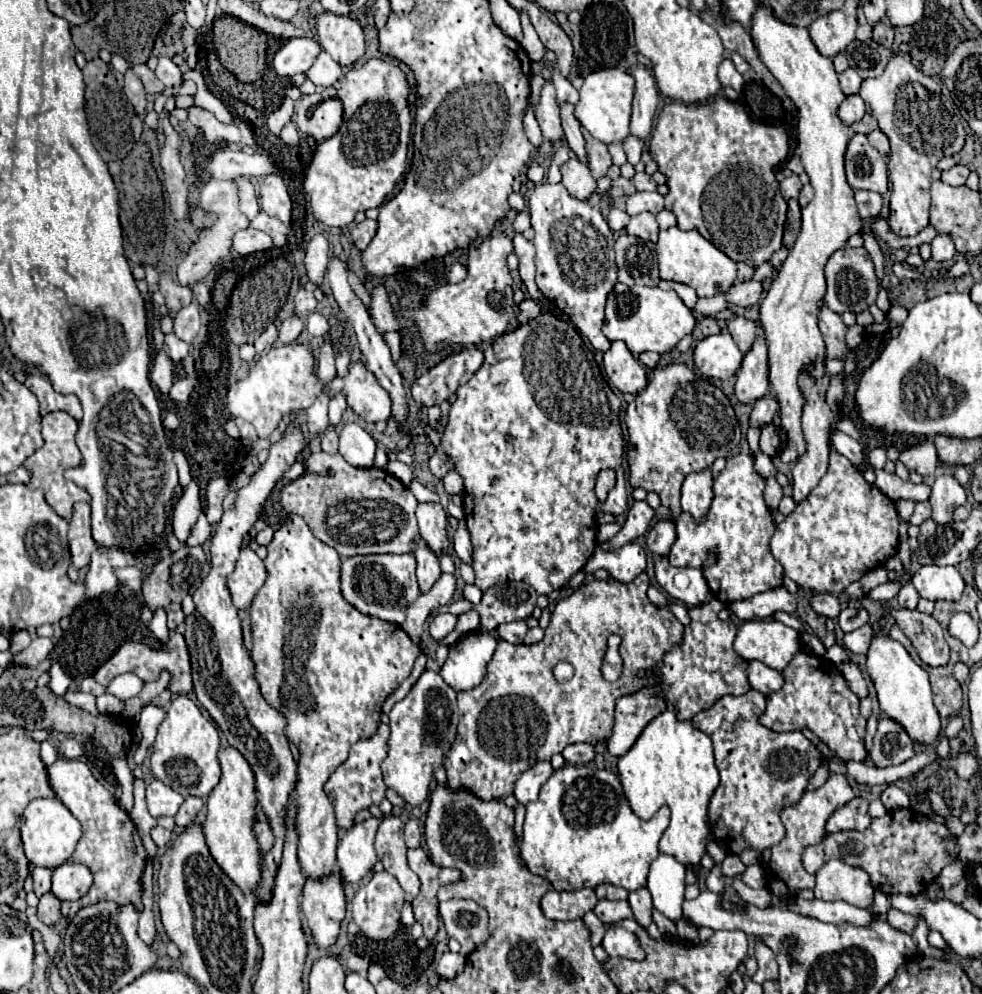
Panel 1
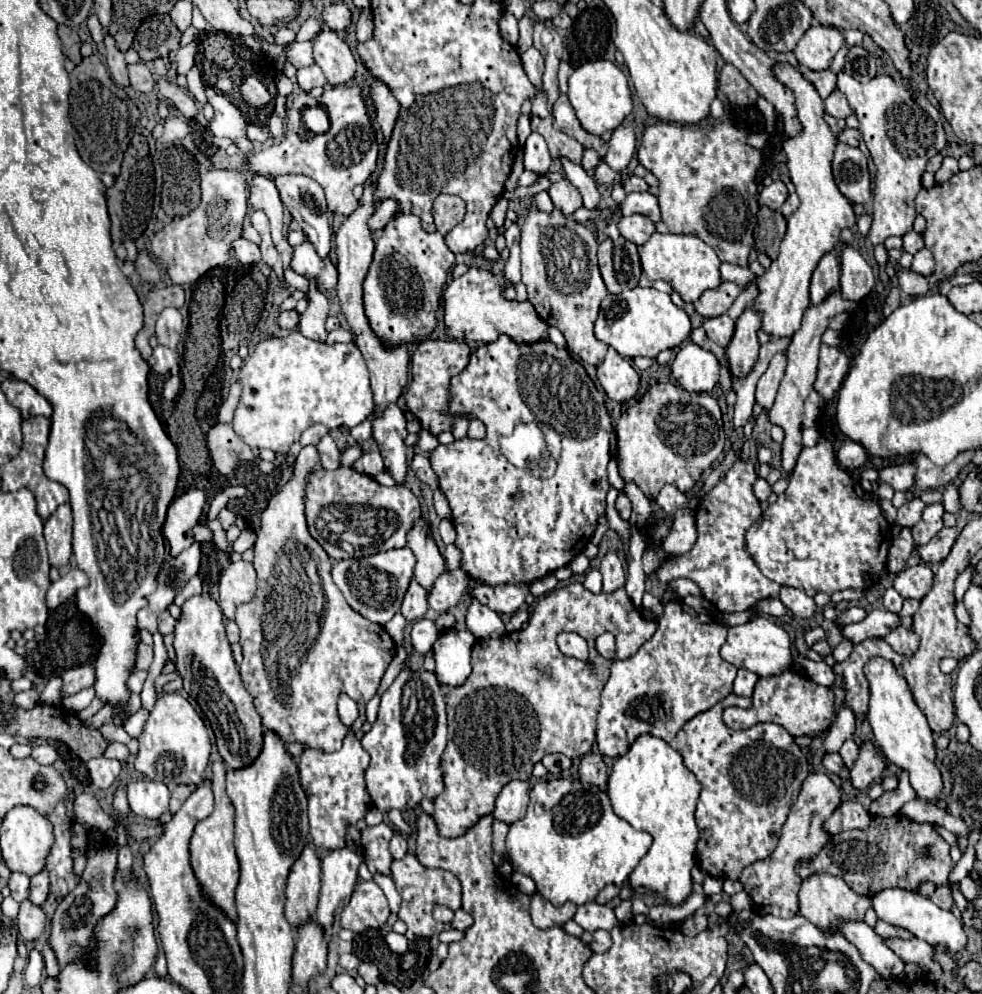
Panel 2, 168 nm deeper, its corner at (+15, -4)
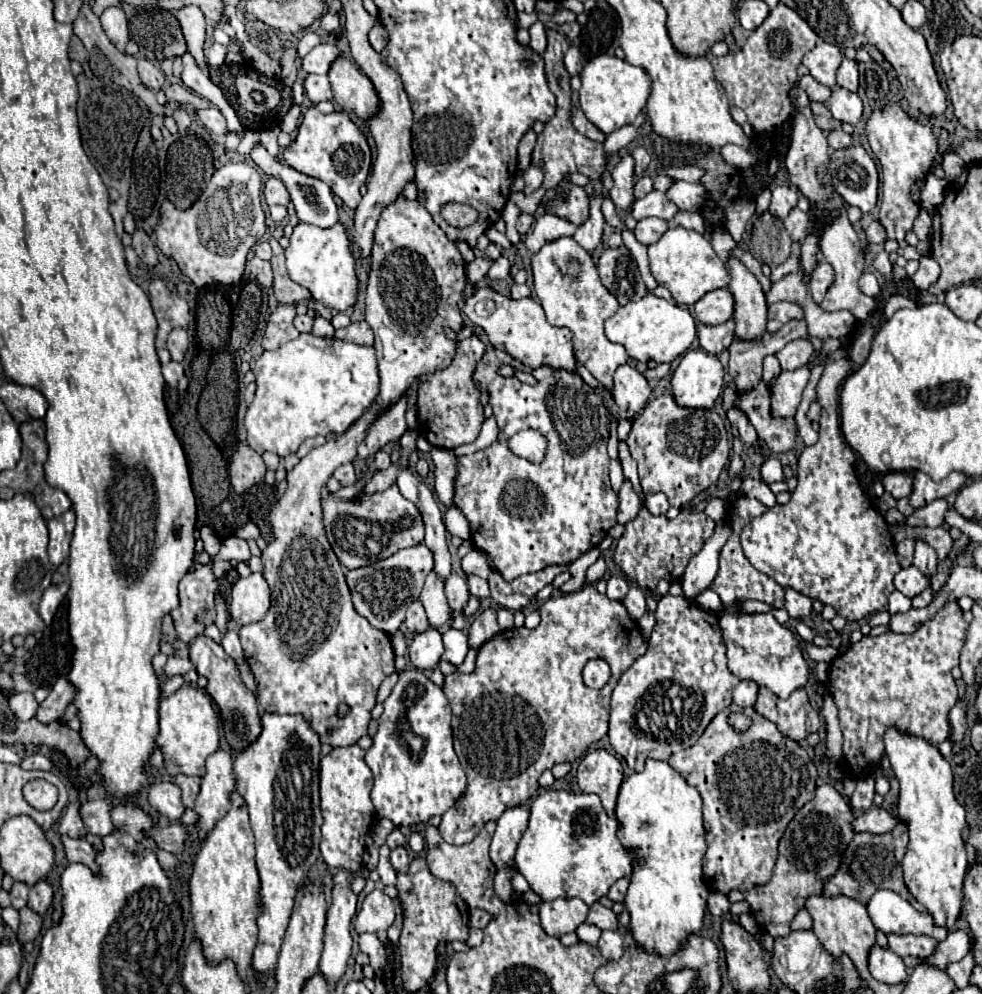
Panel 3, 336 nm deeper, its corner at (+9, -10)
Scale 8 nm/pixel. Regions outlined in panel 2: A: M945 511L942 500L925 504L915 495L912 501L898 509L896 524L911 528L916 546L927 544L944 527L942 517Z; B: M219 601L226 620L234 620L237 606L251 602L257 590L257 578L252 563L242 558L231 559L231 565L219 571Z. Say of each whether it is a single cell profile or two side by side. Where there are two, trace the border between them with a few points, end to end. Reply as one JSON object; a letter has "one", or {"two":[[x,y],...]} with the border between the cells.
{"A":{"two":[[926,504],[918,520],[909,527]]},"B":"one"}

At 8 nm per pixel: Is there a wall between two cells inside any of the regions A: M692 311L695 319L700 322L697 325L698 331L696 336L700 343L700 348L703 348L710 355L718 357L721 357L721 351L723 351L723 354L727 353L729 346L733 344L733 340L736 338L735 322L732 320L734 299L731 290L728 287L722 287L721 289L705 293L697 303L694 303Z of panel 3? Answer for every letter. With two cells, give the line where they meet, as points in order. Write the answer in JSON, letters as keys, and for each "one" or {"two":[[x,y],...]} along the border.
{"A":{"two":[[731,319],[729,318],[712,325],[700,324]]}}

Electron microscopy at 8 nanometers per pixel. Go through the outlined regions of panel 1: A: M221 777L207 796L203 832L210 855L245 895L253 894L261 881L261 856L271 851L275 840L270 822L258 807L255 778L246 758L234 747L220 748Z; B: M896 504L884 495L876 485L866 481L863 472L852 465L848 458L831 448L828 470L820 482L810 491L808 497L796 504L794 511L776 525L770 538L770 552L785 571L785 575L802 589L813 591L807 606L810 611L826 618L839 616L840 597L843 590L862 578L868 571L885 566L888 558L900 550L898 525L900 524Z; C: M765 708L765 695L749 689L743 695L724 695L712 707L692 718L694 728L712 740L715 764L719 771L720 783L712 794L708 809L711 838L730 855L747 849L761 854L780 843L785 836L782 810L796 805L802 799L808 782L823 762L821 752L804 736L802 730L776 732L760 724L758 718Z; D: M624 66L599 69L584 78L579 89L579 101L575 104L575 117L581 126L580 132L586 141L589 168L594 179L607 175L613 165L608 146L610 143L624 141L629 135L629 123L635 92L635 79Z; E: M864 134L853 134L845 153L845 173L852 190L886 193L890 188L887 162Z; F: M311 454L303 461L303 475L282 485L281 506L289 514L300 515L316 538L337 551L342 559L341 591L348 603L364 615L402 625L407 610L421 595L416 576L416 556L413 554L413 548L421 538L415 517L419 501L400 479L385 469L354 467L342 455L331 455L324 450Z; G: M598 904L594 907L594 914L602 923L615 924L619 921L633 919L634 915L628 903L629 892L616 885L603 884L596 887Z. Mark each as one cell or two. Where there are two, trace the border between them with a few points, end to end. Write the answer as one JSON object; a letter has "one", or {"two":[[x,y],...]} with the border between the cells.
{"A":{"two":[[258,807],[251,824],[251,831],[261,853]]},"B":{"two":[[814,592],[825,591],[839,598]]},"C":"one","D":{"two":[[581,126],[594,137],[607,146]]},"E":"one","F":{"two":[[412,553],[370,553],[347,556],[342,559]]},"G":{"two":[[598,900],[602,898],[626,900]]}}

